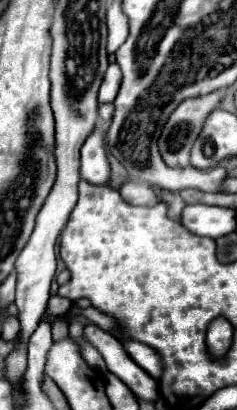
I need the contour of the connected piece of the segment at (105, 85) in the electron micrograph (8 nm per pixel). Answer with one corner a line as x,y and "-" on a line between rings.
112,63
104,75
104,81
100,85
100,95
98,95
98,101
100,103
106,103
106,101
114,101
116,99
116,93
120,89
120,67
118,63

